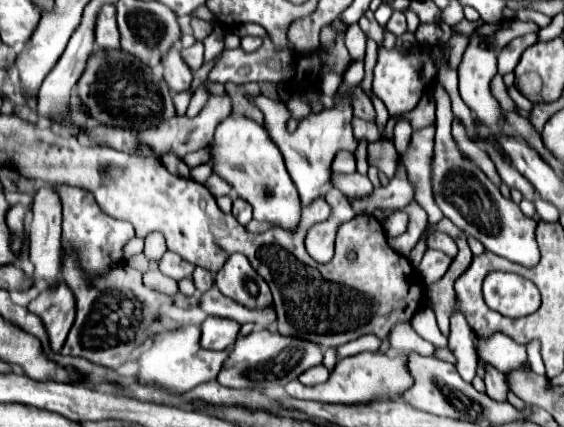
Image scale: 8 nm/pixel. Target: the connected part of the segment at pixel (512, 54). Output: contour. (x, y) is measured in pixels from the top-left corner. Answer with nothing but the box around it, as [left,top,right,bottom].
[498,32,538,74]

